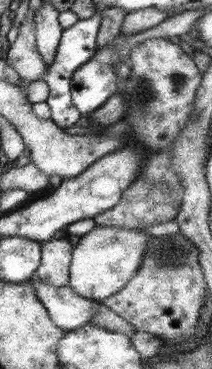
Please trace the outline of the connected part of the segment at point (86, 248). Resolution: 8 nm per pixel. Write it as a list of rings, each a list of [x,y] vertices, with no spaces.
[[[96,226],[73,247],[69,286],[82,297],[103,300],[120,291],[138,272],[153,237],[139,228]]]

